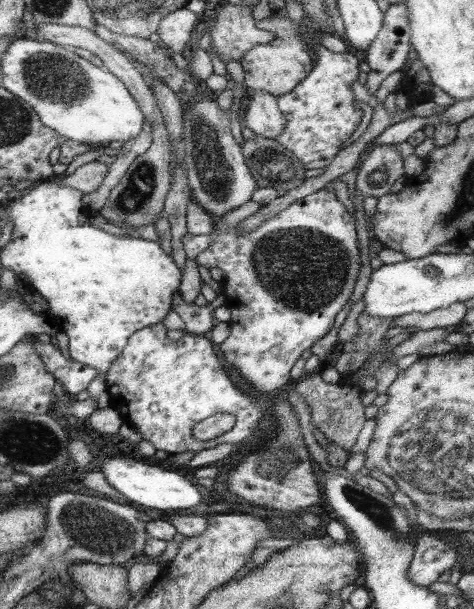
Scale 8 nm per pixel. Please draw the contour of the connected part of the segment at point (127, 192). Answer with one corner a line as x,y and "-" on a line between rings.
38,24
36,26
38,32
44,36
42,40
46,42
54,42
58,44
60,48
66,48
66,50
74,50
74,48
84,48
84,50
90,50
96,58
102,60
104,64
104,70
108,70
110,74
118,76
126,88
130,90
130,94
134,96
134,100
138,102
138,106
142,108
142,114
146,118
146,124
150,126
152,130
152,146
140,154
132,164
130,168
126,170
126,176
112,188
108,200
104,202
104,208
100,210
100,216
104,216
110,224
118,226
118,224
126,224
126,230
134,232
136,228
140,226
146,226
150,222
156,220
156,216
160,212
164,212
164,200
168,196
168,180
170,180
170,140
168,140
168,130
166,130
166,124
164,124
164,118
162,118
162,112
158,110
158,104
156,104
156,96
154,92
150,90
148,82
144,80
144,76
132,66
132,62
120,54
116,48
112,48
108,42
104,42
102,38
98,38
96,34
92,34
90,30
84,30
84,28
74,28
74,26
64,26
64,24

